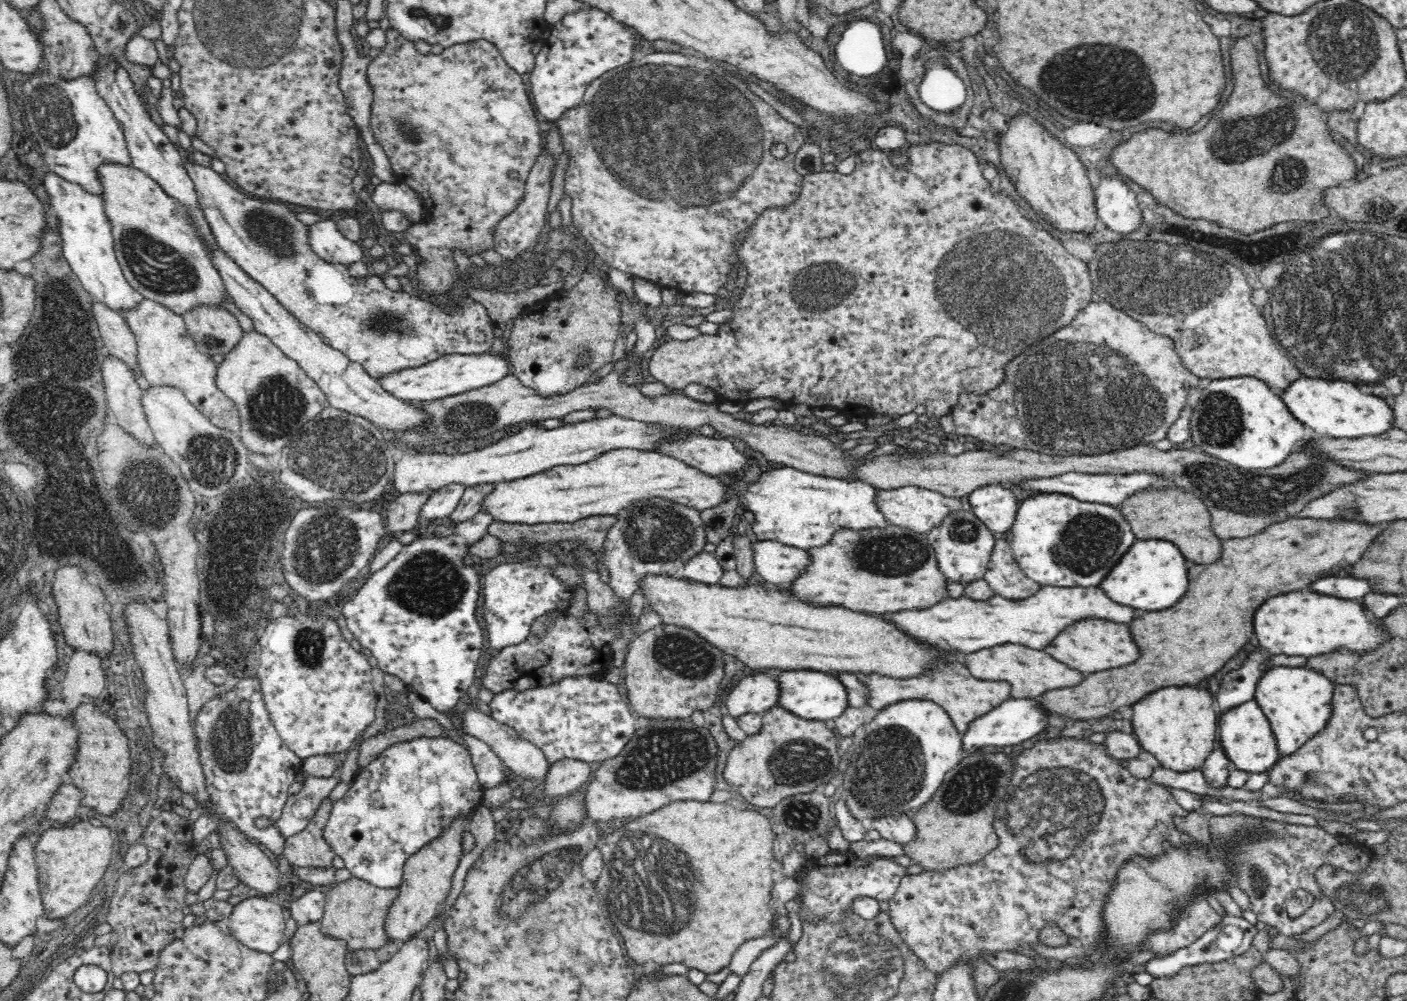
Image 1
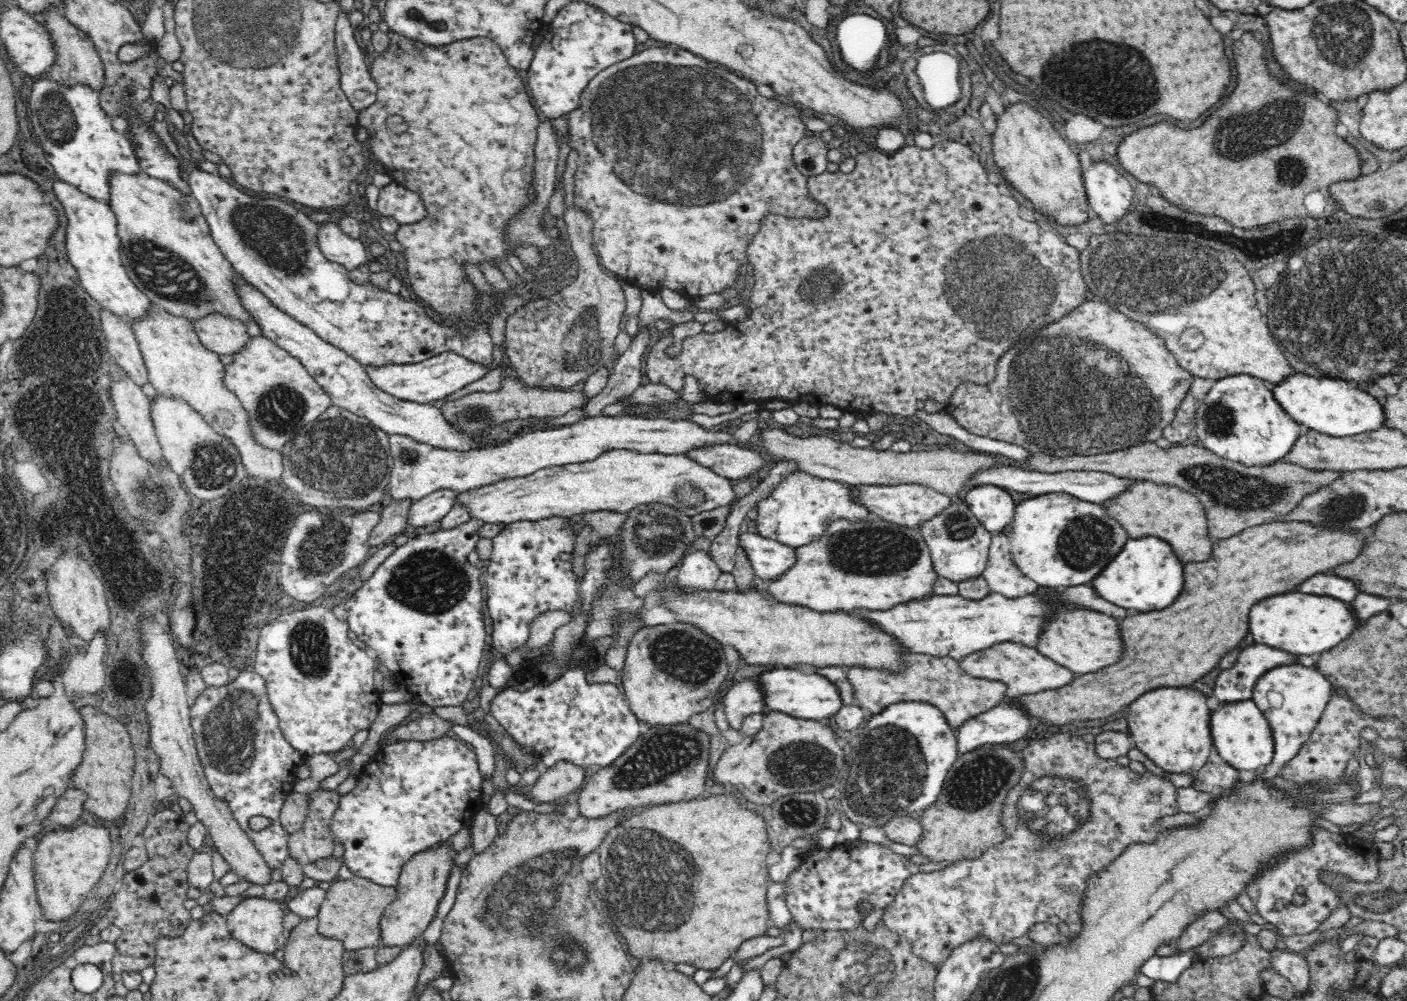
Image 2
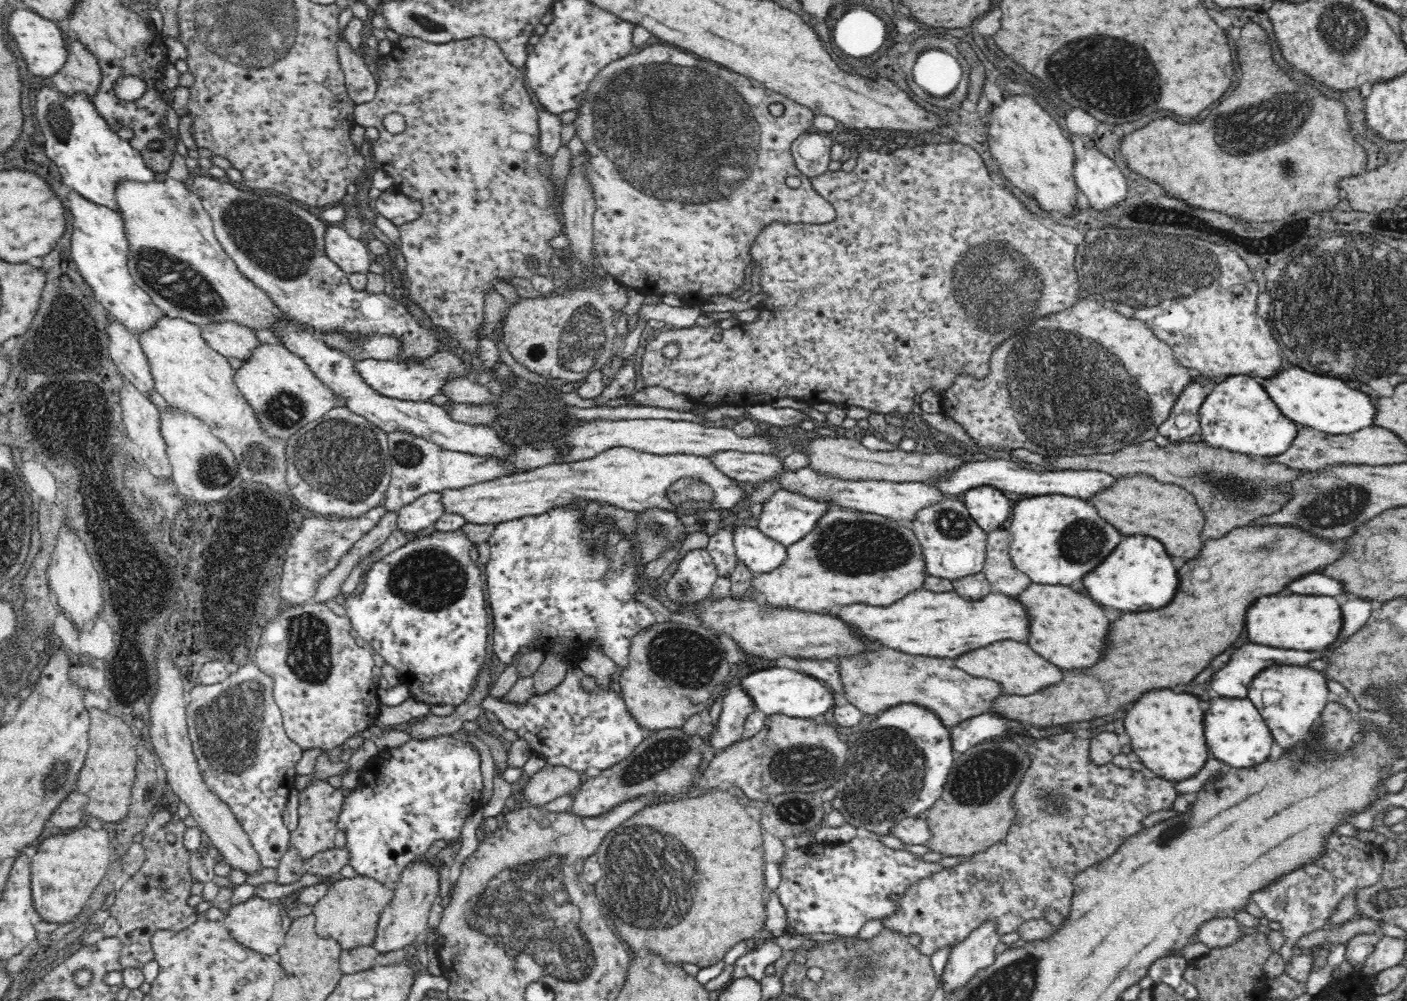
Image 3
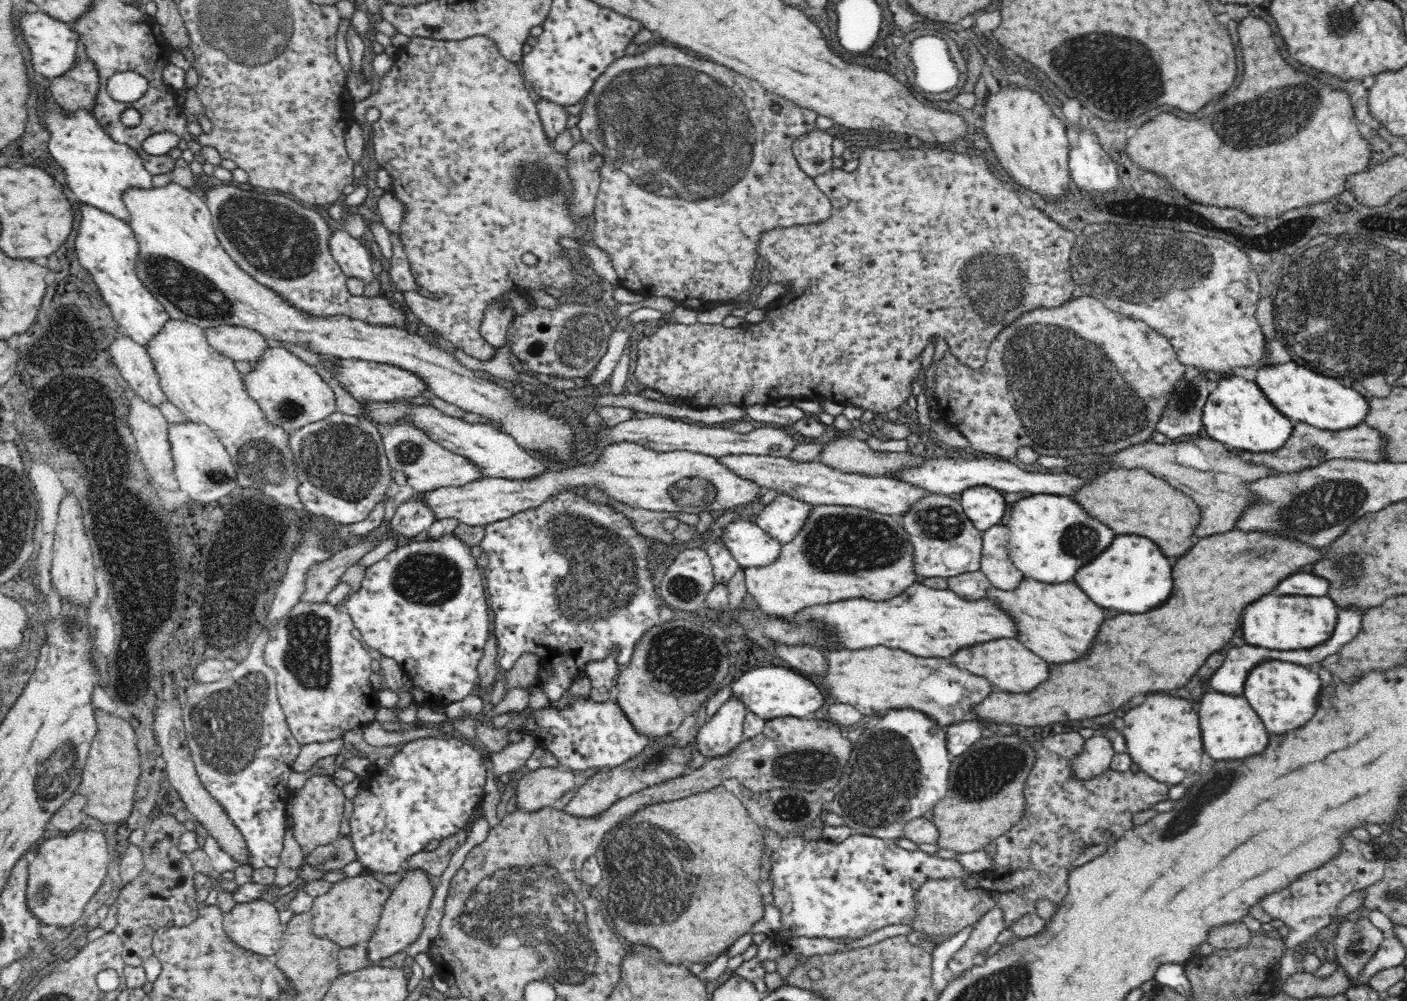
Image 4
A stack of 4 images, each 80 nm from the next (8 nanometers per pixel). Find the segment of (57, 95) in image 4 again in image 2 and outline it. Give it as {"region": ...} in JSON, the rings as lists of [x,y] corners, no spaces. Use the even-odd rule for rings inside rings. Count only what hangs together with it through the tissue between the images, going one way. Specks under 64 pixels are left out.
{"region":[[[58,8],[34,15],[53,32],[54,47],[57,48],[57,64],[62,66],[64,77],[64,82],[59,83],[59,85],[74,88],[76,84],[83,84],[90,88],[90,90],[99,93],[104,84],[105,74],[102,61],[91,40],[83,32],[80,32],[69,20],[66,20],[62,15],[62,11]]]}

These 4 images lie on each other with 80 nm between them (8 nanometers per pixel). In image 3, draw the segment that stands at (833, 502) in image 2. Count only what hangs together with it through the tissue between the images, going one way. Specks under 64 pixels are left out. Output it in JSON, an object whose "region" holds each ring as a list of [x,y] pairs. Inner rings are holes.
{"region":[[[778,489],[764,502],[758,528],[784,546],[803,537],[817,518],[834,504],[815,502],[799,494]]]}

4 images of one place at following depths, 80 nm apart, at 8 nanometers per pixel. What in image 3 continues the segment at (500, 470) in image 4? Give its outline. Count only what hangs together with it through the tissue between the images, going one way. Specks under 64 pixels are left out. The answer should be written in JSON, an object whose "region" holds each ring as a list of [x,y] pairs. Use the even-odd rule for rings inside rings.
{"region":[[[278,322],[278,332],[274,332],[274,334],[282,346],[302,357],[310,365],[314,375],[318,375],[330,389],[334,390],[334,394],[348,397],[348,408],[353,413],[366,418],[384,432],[400,429],[400,431],[416,433],[446,450],[470,454],[477,458],[491,458],[497,462],[508,462],[512,458],[515,446],[502,440],[498,436],[496,428],[492,428],[491,424],[473,425],[454,420],[444,408],[428,400],[422,402],[380,396],[365,386],[357,372],[353,371],[354,360],[347,358],[337,350],[331,350],[329,346],[325,346],[317,336],[312,336],[307,330],[301,332],[293,324]]]}

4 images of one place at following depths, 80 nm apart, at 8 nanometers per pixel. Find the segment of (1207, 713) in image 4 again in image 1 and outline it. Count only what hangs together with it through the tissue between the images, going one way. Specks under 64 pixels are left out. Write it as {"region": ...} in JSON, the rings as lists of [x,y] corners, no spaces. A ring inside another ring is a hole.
{"region":[[[1255,699],[1230,708],[1218,716],[1218,738],[1220,747],[1229,762],[1238,770],[1261,773],[1277,762],[1278,746],[1270,721]]]}

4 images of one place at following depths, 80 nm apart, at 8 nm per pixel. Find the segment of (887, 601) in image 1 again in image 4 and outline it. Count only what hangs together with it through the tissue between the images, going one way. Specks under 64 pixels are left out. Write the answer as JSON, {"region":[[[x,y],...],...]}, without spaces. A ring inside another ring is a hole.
{"region":[[[813,506],[796,536],[793,536],[790,542],[781,543],[778,556],[770,564],[741,566],[740,569],[748,594],[756,598],[756,604],[760,606],[762,614],[772,618],[784,618],[802,610],[804,606],[834,602],[846,596],[886,600],[902,592],[902,588],[916,583],[913,573],[913,548],[902,530],[901,519],[895,515],[880,514],[855,506]]]}

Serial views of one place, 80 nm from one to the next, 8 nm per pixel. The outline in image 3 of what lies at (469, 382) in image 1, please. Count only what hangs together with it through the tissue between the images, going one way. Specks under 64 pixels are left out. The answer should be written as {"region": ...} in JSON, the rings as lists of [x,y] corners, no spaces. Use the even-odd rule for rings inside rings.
{"region":[[[438,351],[424,364],[404,364],[396,361],[366,359],[355,361],[353,371],[357,372],[361,382],[380,396],[398,400],[426,401],[441,394],[439,388],[450,375],[471,373],[472,368],[458,358],[453,351]]]}

